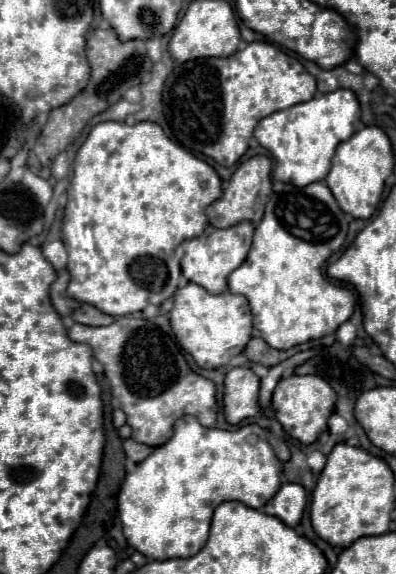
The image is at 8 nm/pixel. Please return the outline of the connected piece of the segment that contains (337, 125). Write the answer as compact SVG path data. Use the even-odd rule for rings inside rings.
M337 89L325 93L321 97L313 97L311 101L293 105L283 111L275 111L273 115L259 121L255 127L255 139L261 147L265 147L273 159L273 179L291 183L295 187L305 187L307 183L323 181L331 167L331 157L335 147L341 141L347 141L359 123L359 101L357 95L349 89Z

